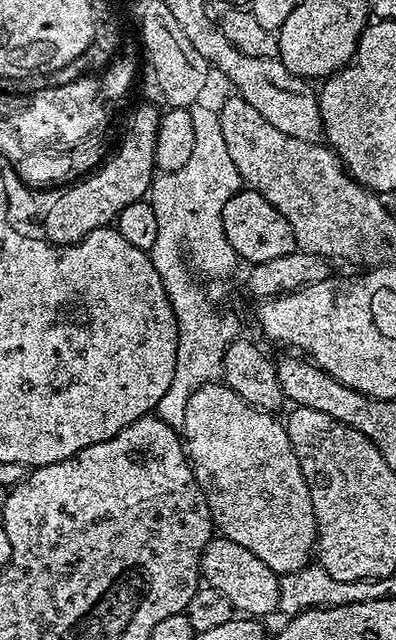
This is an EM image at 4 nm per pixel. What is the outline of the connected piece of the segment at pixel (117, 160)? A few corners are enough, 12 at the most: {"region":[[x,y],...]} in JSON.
{"region":[[143,104],[115,153],[64,187],[43,236],[114,225],[157,175],[160,109]]}

